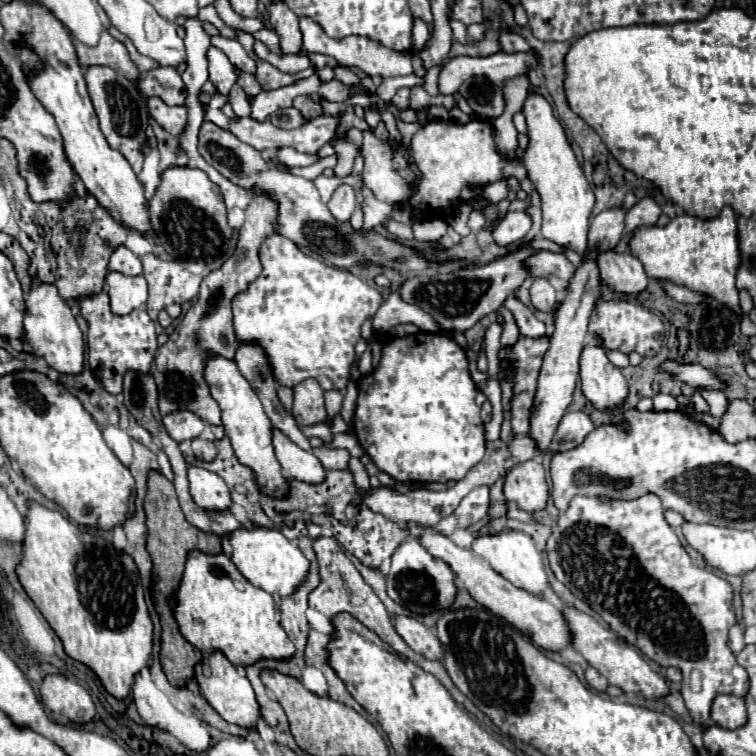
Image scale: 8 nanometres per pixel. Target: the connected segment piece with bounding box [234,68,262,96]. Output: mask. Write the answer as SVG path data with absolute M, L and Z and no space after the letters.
M234 68L236 72L236 78L238 78L238 84L242 86L242 90L248 94L248 96L256 96L262 88L260 84L256 82L256 76L254 74L248 74L248 72L242 72L240 68Z

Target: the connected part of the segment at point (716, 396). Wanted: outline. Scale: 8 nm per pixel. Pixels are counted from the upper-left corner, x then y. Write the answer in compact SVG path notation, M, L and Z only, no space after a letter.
M701 390L701 394L703 398L706 398L706 402L708 402L709 413L721 418L727 409L728 399L715 390Z

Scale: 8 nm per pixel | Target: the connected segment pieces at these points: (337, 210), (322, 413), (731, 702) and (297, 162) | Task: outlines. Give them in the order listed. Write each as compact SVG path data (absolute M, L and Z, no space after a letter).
M340 184L340 186L334 190L334 194L332 194L330 202L328 202L328 210L330 210L330 212L334 214L334 218L340 220L340 222L348 222L348 220L350 220L350 216L352 216L352 212L354 212L354 206L356 206L354 190L352 190L352 186L348 186L348 184Z
M312 378L300 382L294 386L294 406L292 406L292 416L300 426L312 426L326 422L328 414L324 408L324 390L320 384Z
M716 696L712 704L712 720L728 730L736 730L746 724L746 706L738 696Z
M276 148L274 156L288 164L288 166L310 166L312 162L318 160L318 156L310 156L310 154L302 154L302 152L296 152L294 148Z

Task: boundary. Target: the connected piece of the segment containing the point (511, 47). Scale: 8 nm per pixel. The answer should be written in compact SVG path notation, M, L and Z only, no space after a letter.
M506 28L500 30L500 46L504 52L530 52L532 50L522 36L518 36L516 32L510 32Z

